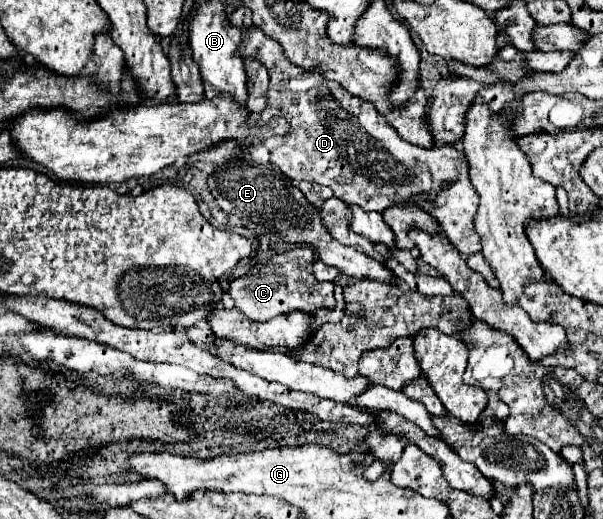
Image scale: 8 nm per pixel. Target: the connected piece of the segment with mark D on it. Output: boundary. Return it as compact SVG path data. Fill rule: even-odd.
M252 26L250 30L244 30L240 54L244 58L246 56L258 58L268 68L268 74L270 74L268 106L262 112L260 122L270 120L274 116L284 116L292 124L292 130L286 136L268 138L262 142L270 150L270 162L276 168L280 168L282 174L286 174L290 180L296 180L296 182L310 180L310 182L326 184L332 188L334 196L338 196L340 200L354 202L362 206L364 210L376 210L376 212L384 212L388 206L394 206L394 204L404 206L412 202L412 198L416 198L418 194L428 194L434 200L434 196L450 192L448 196L450 202L448 200L446 202L426 200L426 202L420 202L418 206L434 216L434 220L442 226L448 240L458 248L458 252L464 258L480 252L480 242L478 242L478 234L474 228L474 216L478 210L478 194L470 184L468 164L466 164L466 156L462 148L442 146L442 148L426 150L426 148L420 148L416 144L402 140L398 132L386 122L386 118L382 118L382 114L374 110L374 106L370 106L366 100L358 96L348 94L338 82L328 82L326 78L322 78L320 72L306 72L300 66L294 66L286 58L280 44L268 38L266 34L262 34L262 30L258 30L256 26Z

